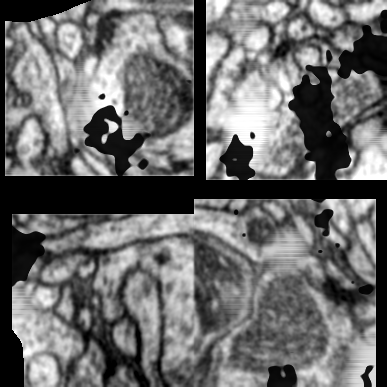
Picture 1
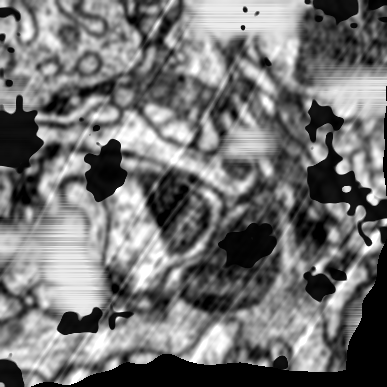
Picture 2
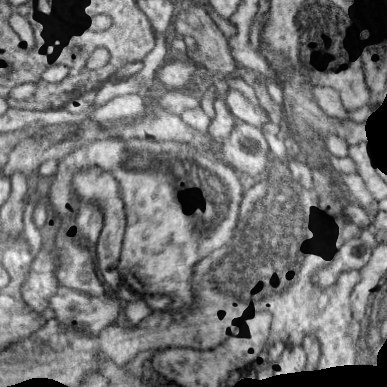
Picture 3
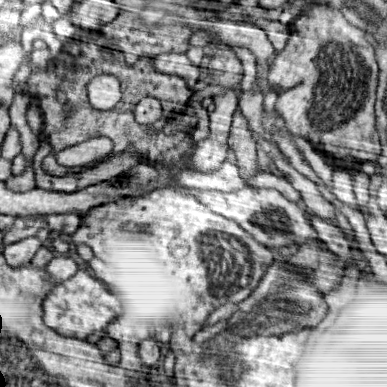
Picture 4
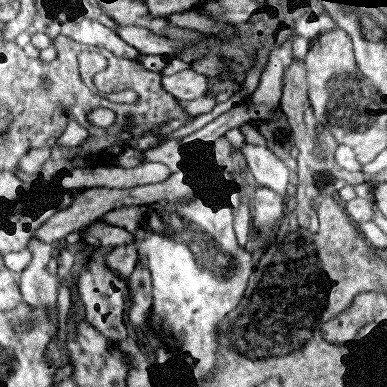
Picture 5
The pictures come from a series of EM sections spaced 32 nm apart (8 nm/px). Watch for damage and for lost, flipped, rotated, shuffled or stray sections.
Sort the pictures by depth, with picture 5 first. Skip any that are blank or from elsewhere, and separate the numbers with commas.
5, 3, 2, 1, 4

